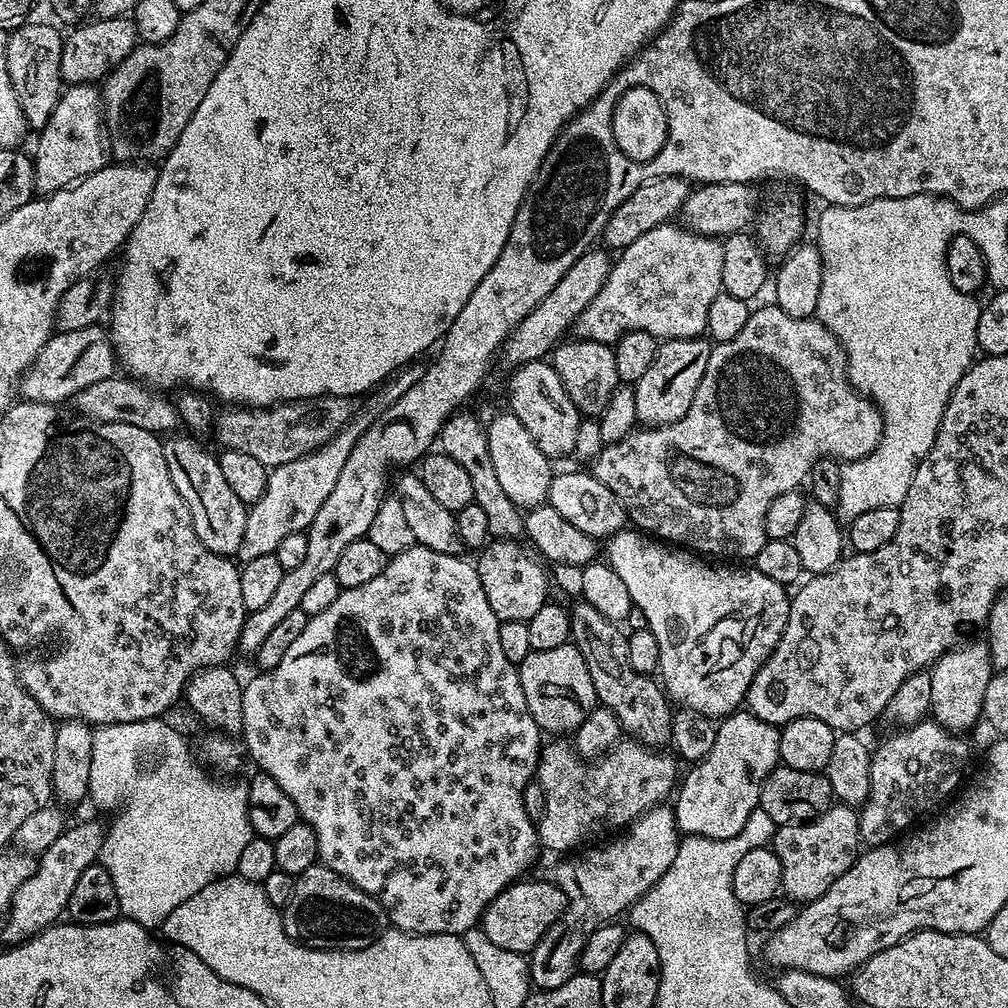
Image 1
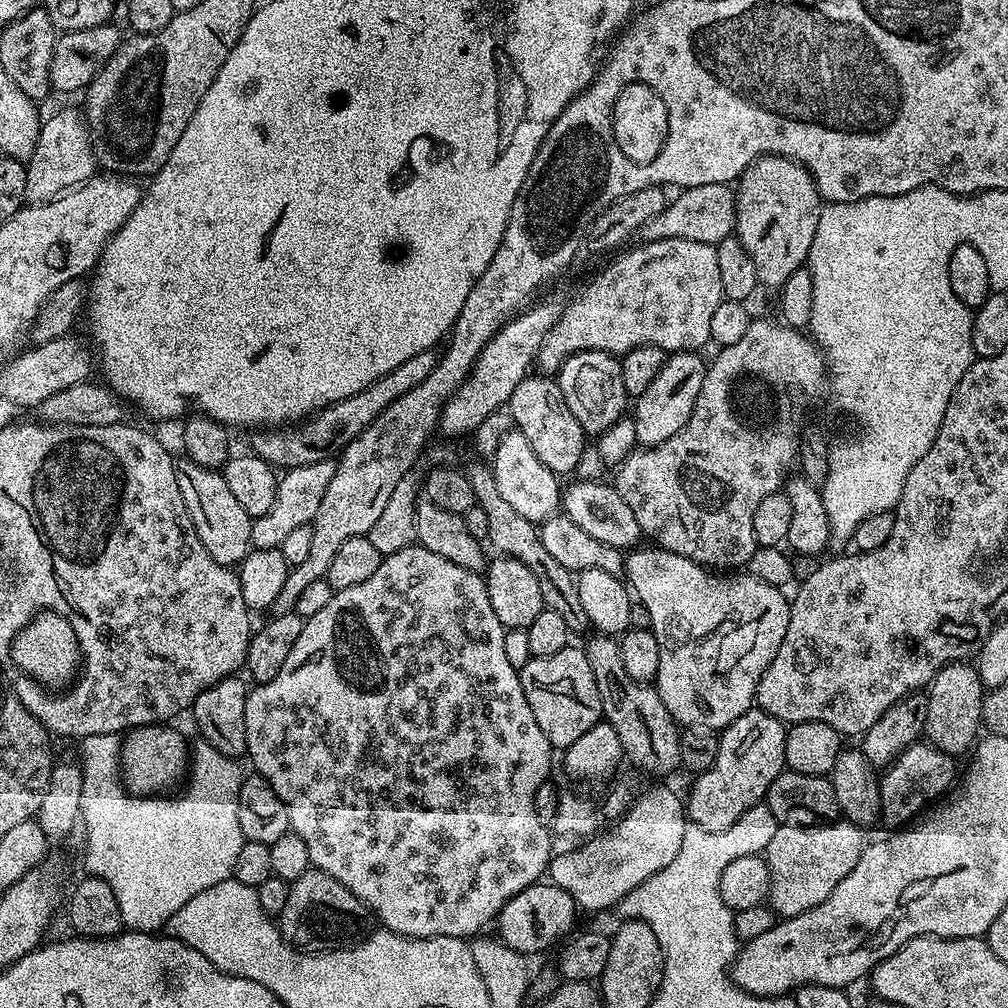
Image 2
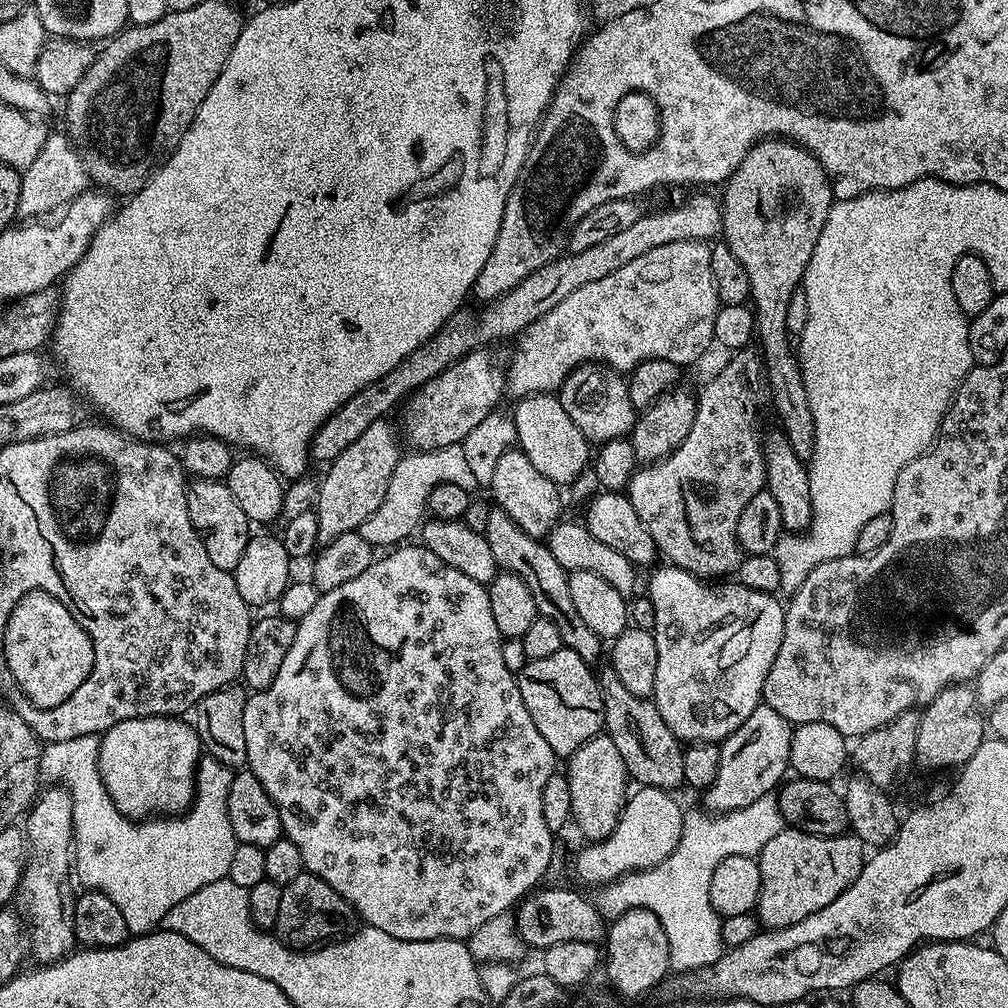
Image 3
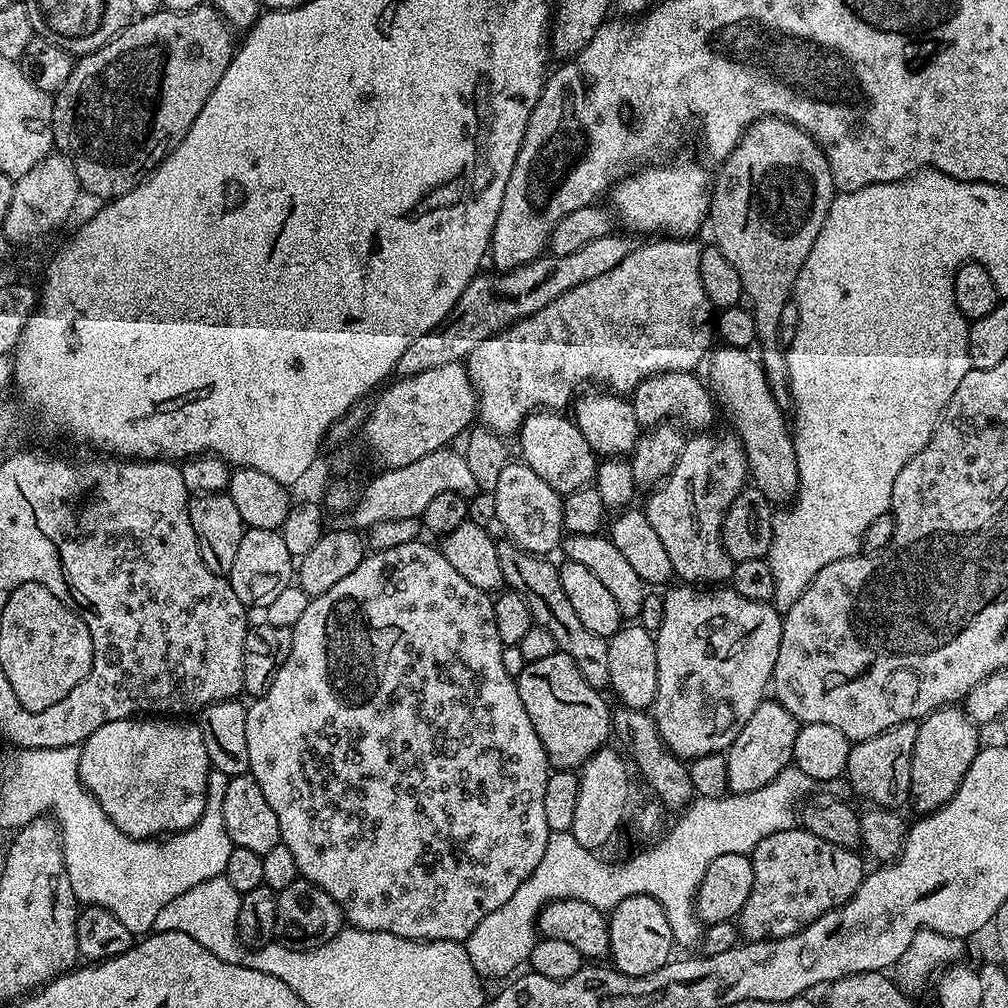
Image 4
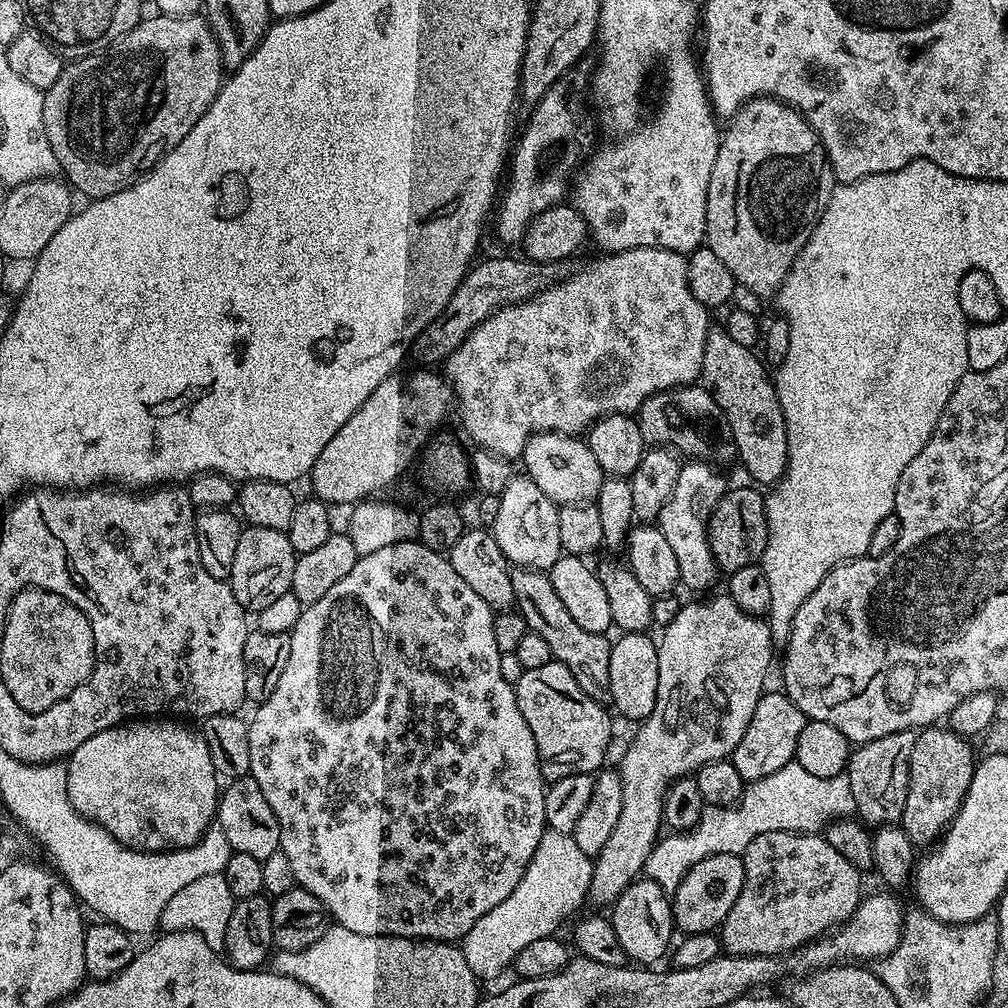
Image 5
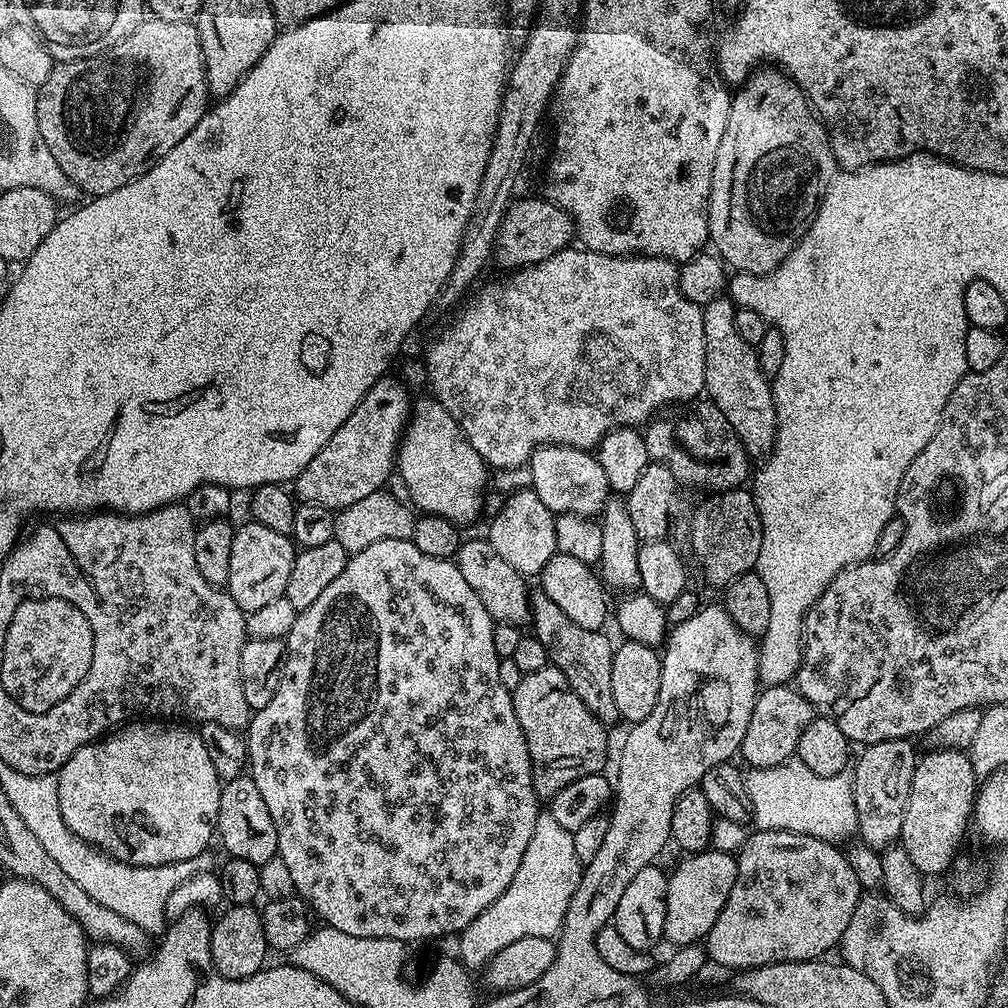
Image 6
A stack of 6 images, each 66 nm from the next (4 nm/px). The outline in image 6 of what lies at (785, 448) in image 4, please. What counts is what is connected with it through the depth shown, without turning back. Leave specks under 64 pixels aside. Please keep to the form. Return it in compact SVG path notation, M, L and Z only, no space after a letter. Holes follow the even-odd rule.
M727 295L718 296L703 305L704 392L712 407L726 414L726 422L734 426L734 434L738 434L749 457L764 458L776 446L776 411L772 385L758 362L755 347L738 335L738 326L734 326L736 309L737 305Z

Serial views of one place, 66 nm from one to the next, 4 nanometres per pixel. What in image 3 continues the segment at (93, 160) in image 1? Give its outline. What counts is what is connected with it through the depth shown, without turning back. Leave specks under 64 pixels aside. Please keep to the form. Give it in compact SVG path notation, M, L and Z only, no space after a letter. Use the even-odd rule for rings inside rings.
M49 131L42 150L38 150L38 158L34 158L34 162L30 162L30 166L23 169L18 213L24 218L35 218L63 209L74 197L82 195L89 184L88 175L72 141L63 131Z

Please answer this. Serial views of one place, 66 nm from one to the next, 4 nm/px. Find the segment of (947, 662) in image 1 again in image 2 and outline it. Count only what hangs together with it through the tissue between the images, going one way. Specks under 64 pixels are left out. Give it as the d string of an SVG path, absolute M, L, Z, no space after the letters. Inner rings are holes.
M968 662L946 665L926 689L928 705L924 736L933 748L941 748L953 758L959 757L959 752L966 751L968 747L969 751L977 743L976 731L982 728L980 715L986 689L980 680L979 671L970 665Z

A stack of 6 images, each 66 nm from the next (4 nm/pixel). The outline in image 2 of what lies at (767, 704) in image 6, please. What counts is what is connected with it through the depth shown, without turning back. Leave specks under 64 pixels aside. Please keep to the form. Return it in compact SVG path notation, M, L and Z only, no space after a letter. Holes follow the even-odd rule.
M758 706L749 708L742 718L730 722L730 726L719 733L718 754L714 758L712 767L706 772L699 773L692 784L692 789L686 796L687 819L693 824L697 824L702 830L717 832L726 830L726 826L734 826L746 810L750 810L754 805L761 803L768 795L768 788L778 778L780 773L785 771L784 762L784 733L785 725L778 718L766 714Z

